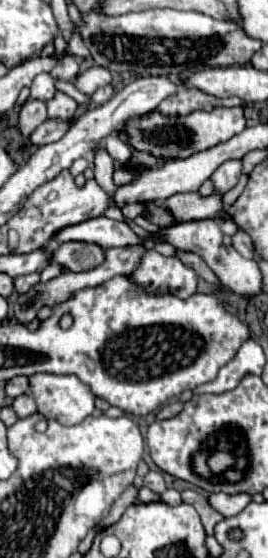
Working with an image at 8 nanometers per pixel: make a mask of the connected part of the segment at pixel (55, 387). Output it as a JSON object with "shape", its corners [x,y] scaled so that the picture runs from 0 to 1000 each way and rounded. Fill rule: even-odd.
{"shape":[[[131,668],[108,686],[146,740],[235,762],[302,758],[354,733],[347,701],[287,672]]]}

